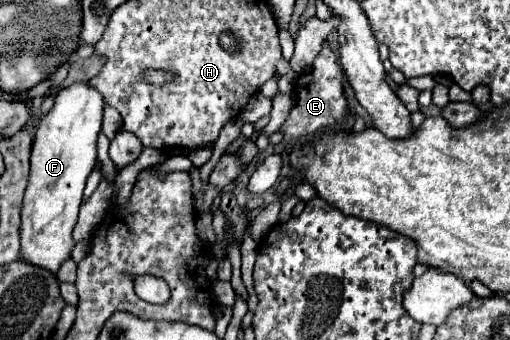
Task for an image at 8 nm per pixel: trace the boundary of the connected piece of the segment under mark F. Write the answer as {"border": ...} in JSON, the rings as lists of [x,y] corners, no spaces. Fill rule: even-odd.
{"border":[[[72,83],[70,87],[58,91],[58,95],[54,97],[54,107],[40,119],[36,131],[32,157],[30,157],[30,179],[22,207],[22,251],[24,251],[24,261],[50,269],[52,273],[58,271],[60,263],[66,261],[74,249],[72,227],[76,225],[78,219],[78,209],[82,203],[82,191],[86,179],[96,163],[96,137],[100,133],[102,109],[104,109],[104,99],[100,91],[88,87],[88,83]]]}

